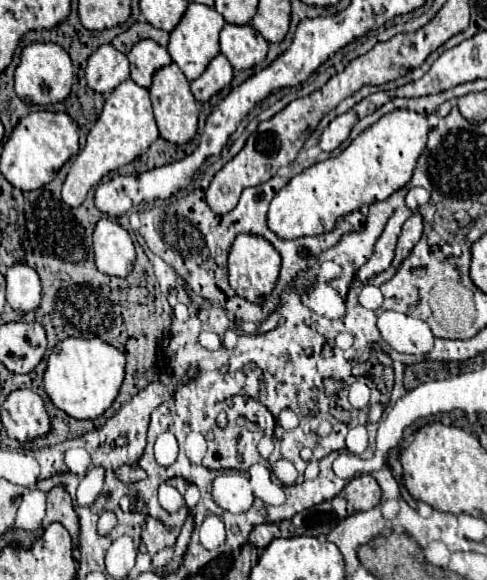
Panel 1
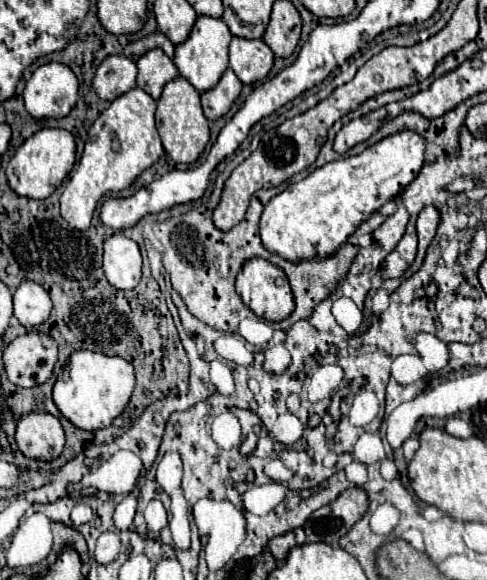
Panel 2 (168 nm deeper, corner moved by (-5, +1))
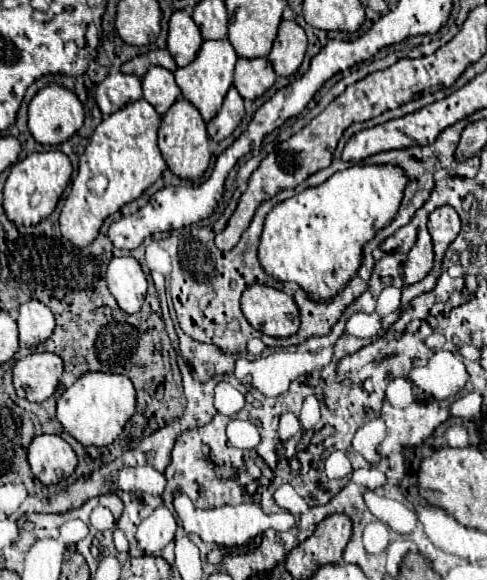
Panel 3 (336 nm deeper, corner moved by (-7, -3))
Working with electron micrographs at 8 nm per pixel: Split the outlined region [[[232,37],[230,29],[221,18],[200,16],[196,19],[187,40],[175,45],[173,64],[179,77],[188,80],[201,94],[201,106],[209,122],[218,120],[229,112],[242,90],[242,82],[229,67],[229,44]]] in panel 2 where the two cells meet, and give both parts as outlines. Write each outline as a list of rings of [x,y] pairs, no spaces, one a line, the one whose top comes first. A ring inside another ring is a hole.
[[[209,16],[197,18],[187,40],[175,45],[173,64],[178,70],[179,77],[188,80],[200,94],[214,88],[228,70],[229,44],[232,37],[230,29],[221,18],[210,18]]]
[[[228,67],[228,70],[222,75],[222,79],[219,80],[218,84],[208,90],[208,92],[201,94],[201,106],[205,118],[209,122],[215,121],[229,112],[234,102],[240,96],[242,86],[238,76]]]

